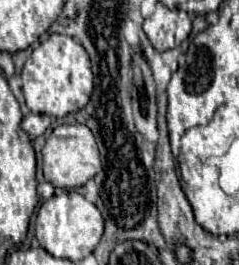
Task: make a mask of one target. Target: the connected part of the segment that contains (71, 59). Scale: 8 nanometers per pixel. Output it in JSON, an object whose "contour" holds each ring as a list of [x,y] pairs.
{"contour":[[[49,34],[33,50],[31,58],[23,66],[23,96],[31,112],[63,118],[71,112],[79,112],[89,102],[93,92],[93,74],[87,50],[65,34]]]}

